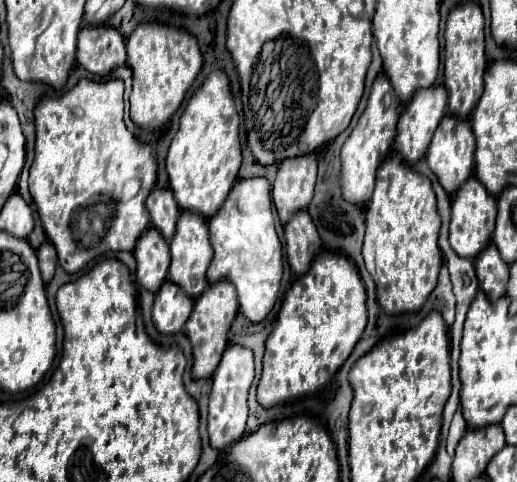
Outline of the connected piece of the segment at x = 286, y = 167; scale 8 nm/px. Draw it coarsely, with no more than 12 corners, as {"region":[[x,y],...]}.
{"region":[[314,153],[280,163],[272,197],[282,225],[310,205]]}

